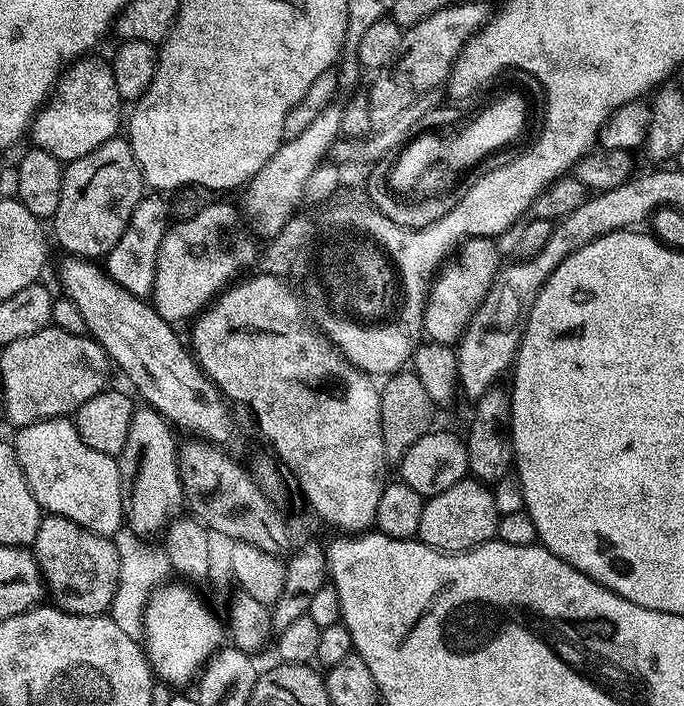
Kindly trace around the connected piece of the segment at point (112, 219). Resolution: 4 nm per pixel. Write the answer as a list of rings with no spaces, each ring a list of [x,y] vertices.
[[[110,139],[102,146],[98,146],[98,150],[77,160],[67,161],[62,178],[62,202],[58,202],[58,210],[50,221],[55,243],[57,240],[69,252],[67,255],[72,258],[107,257],[109,250],[116,245],[118,238],[122,238],[122,234],[128,228],[130,218],[134,214],[134,206],[138,206],[145,192],[144,177],[140,174],[136,156],[127,139]]]

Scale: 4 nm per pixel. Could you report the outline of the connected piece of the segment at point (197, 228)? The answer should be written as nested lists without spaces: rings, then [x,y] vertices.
[[[208,204],[189,220],[180,220],[177,224],[175,221],[169,227],[158,250],[156,278],[150,297],[163,320],[173,326],[179,325],[179,320],[191,321],[212,303],[221,289],[241,275],[239,272],[243,268],[250,267],[255,260],[257,263],[256,240],[244,221],[245,213],[241,212],[232,204]]]

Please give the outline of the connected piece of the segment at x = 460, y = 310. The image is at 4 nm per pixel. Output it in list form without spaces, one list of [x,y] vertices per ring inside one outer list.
[[[473,236],[459,245],[440,264],[424,302],[423,335],[429,341],[452,346],[464,335],[474,310],[482,306],[482,298],[486,298],[496,273],[502,267],[502,259],[500,260],[496,243],[495,239],[487,236]]]

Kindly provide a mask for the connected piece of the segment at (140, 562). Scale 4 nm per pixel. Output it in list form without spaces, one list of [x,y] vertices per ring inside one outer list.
[[[126,526],[121,528],[114,537],[120,565],[118,566],[118,590],[112,599],[110,615],[112,621],[130,634],[130,638],[139,641],[145,635],[145,612],[149,607],[154,593],[165,583],[163,581],[170,576],[172,564],[166,558],[162,558],[147,544],[143,535],[131,532]]]

